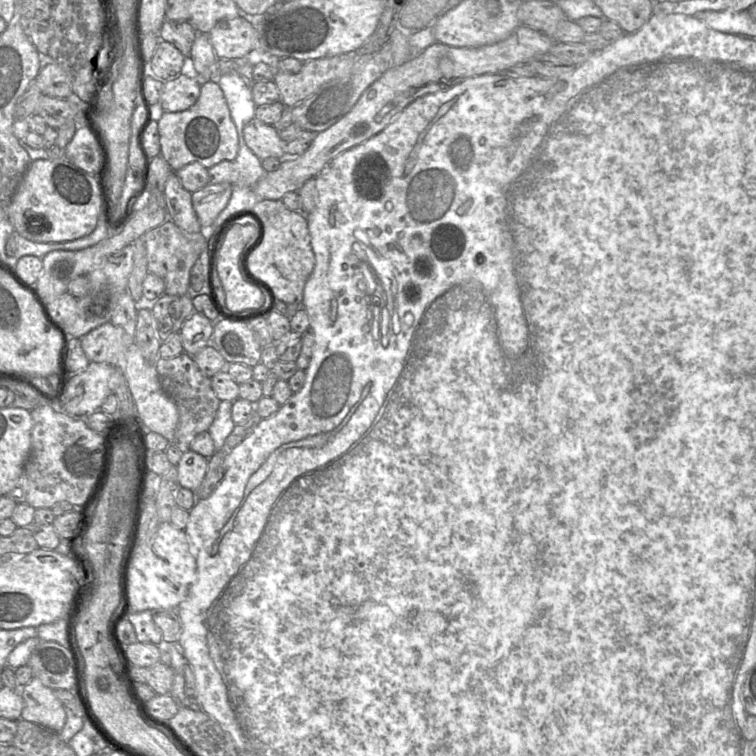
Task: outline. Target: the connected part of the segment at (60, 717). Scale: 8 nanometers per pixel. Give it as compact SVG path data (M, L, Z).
M33 677L21 690L24 702L21 718L60 733L66 722L66 711L53 690Z

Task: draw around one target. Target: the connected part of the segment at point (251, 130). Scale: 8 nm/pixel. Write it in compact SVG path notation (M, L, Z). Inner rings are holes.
M253 118L245 125L243 136L246 145L260 160L268 157L287 157L284 150L286 143L280 139L279 132L273 125L264 124Z

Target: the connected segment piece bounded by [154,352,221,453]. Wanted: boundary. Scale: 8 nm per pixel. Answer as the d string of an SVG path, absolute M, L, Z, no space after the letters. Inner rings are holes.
M183 352L173 358L158 357L154 366L162 389L174 401L179 412L179 420L171 444L185 453L191 450L190 445L198 434L208 432L221 401L212 389L211 378L199 370L193 356Z

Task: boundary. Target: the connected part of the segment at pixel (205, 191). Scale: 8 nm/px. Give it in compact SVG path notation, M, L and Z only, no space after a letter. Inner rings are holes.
M229 183L207 184L192 193L192 204L202 227L209 227L226 207L232 195Z

